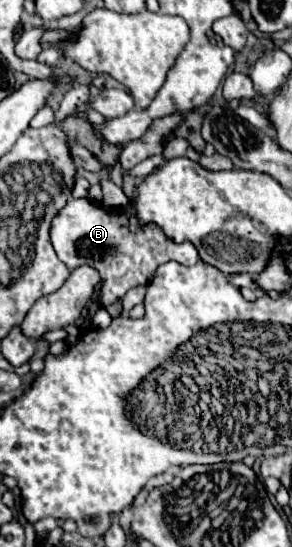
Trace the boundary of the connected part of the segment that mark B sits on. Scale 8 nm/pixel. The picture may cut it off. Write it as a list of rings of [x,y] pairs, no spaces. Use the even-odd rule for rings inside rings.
[[[71,199],[55,215],[49,237],[55,253],[69,269],[91,265],[101,273],[101,305],[109,305],[115,299],[121,299],[129,289],[137,285],[147,285],[153,279],[155,269],[167,261],[179,261],[187,267],[197,263],[197,251],[189,241],[177,245],[169,241],[157,225],[139,225],[133,203],[121,215],[111,215],[91,199]]]

